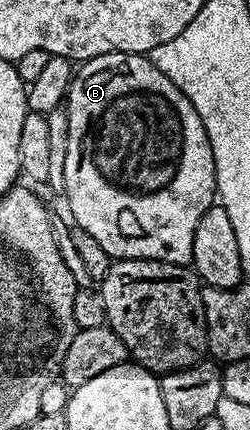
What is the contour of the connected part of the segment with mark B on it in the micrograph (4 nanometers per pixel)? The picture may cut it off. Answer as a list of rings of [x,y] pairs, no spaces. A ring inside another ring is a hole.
[[[110,52],[92,60],[84,60],[78,65],[71,78],[65,107],[69,118],[69,150],[65,153],[63,192],[67,196],[67,208],[75,219],[74,223],[93,234],[93,238],[97,238],[97,242],[101,242],[103,249],[115,260],[160,260],[186,265],[191,258],[197,222],[201,222],[201,214],[205,214],[205,210],[209,210],[217,200],[213,146],[209,146],[209,134],[197,110],[193,110],[193,102],[189,102],[189,98],[185,98],[185,94],[177,90],[177,86],[173,86],[173,82],[169,82],[169,78],[165,78],[165,74],[161,74],[161,70],[157,70],[157,66],[146,55],[138,52]]]

